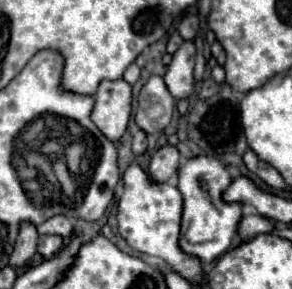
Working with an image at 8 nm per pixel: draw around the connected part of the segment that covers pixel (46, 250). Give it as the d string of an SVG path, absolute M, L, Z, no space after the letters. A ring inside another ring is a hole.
M45 234L39 238L39 246L37 246L37 252L43 256L43 258L53 258L59 248L63 246L63 238L61 236L55 236L55 234Z

